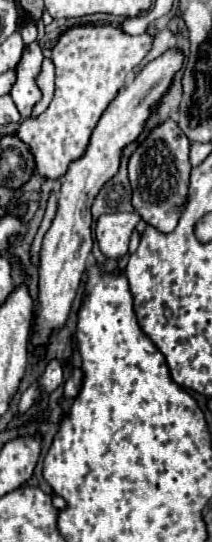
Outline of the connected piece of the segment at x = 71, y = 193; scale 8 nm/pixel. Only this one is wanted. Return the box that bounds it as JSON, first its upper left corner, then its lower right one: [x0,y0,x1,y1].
[34,49,184,345]

